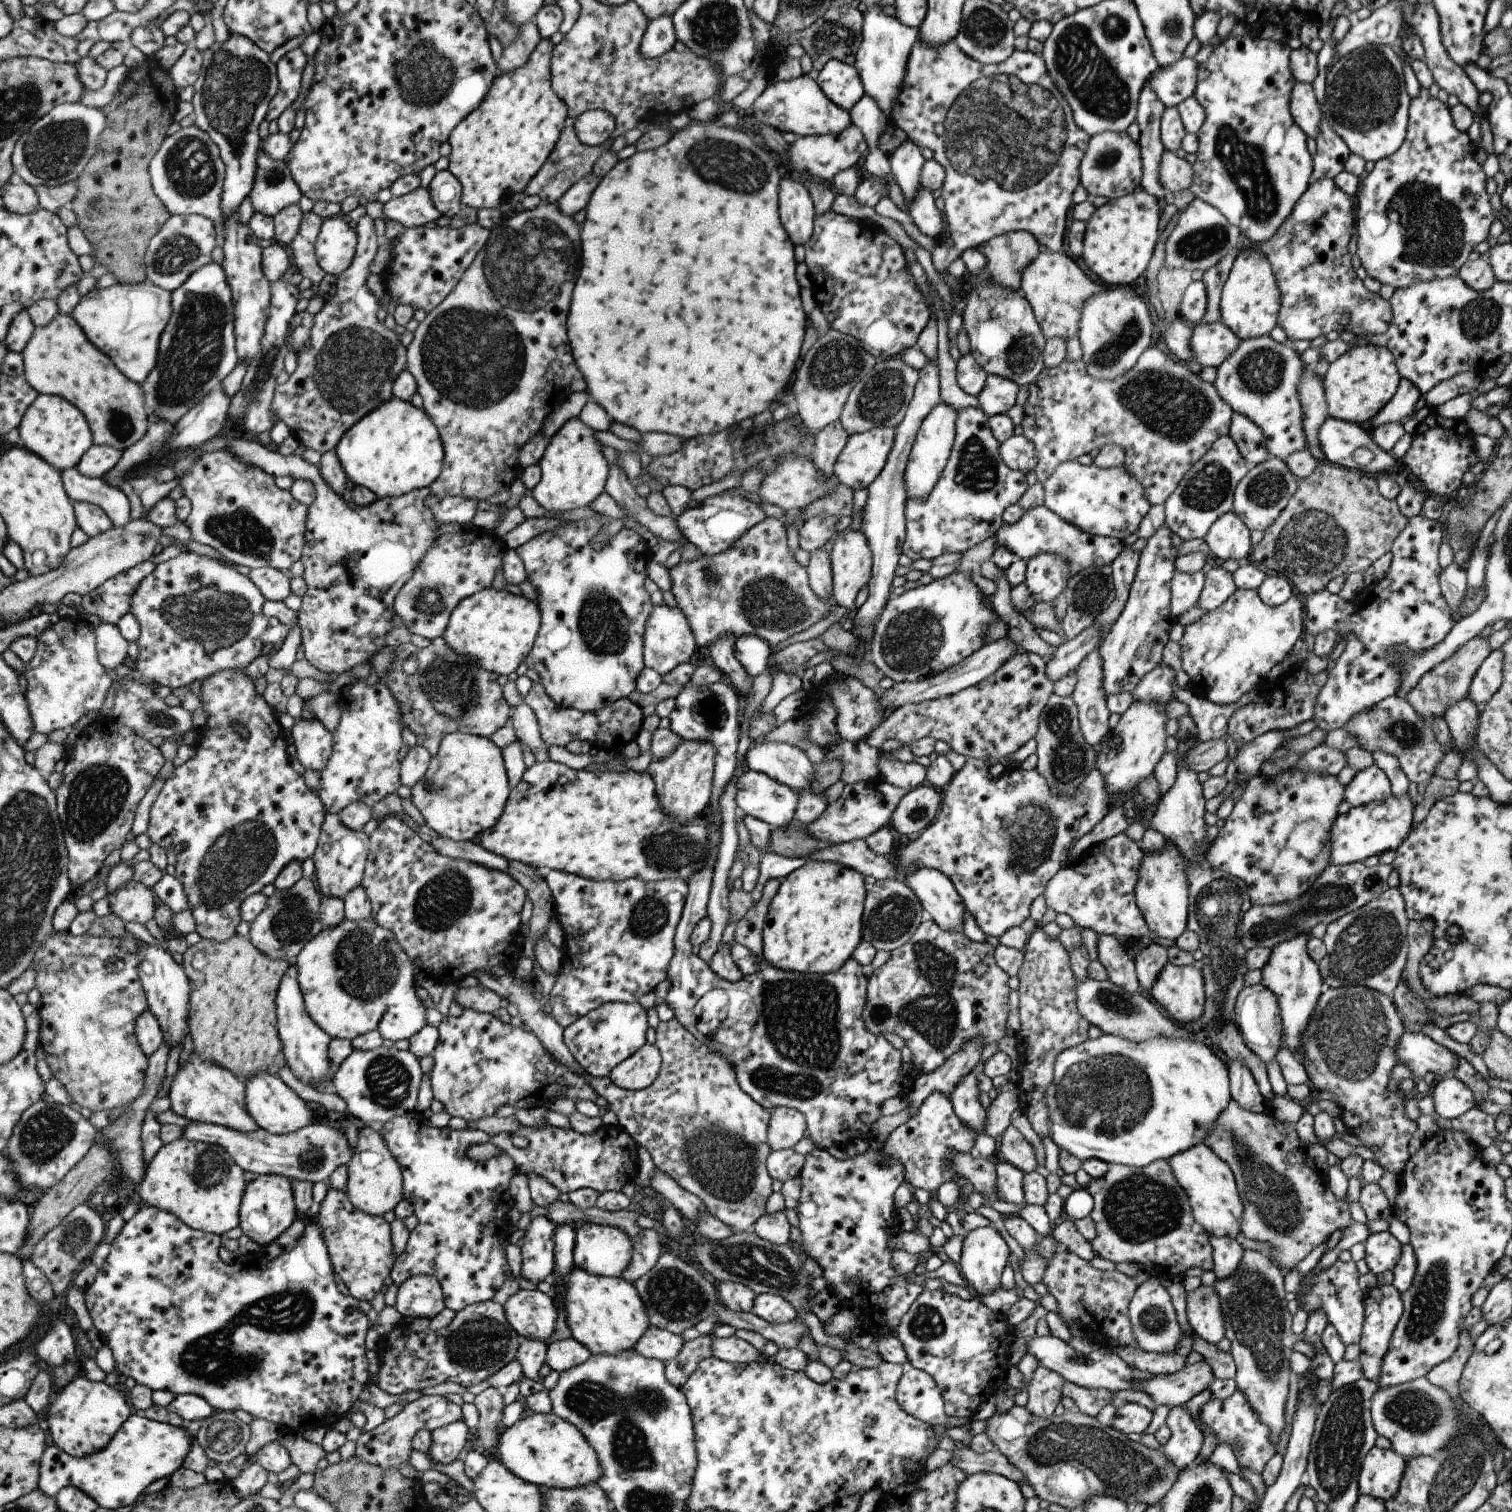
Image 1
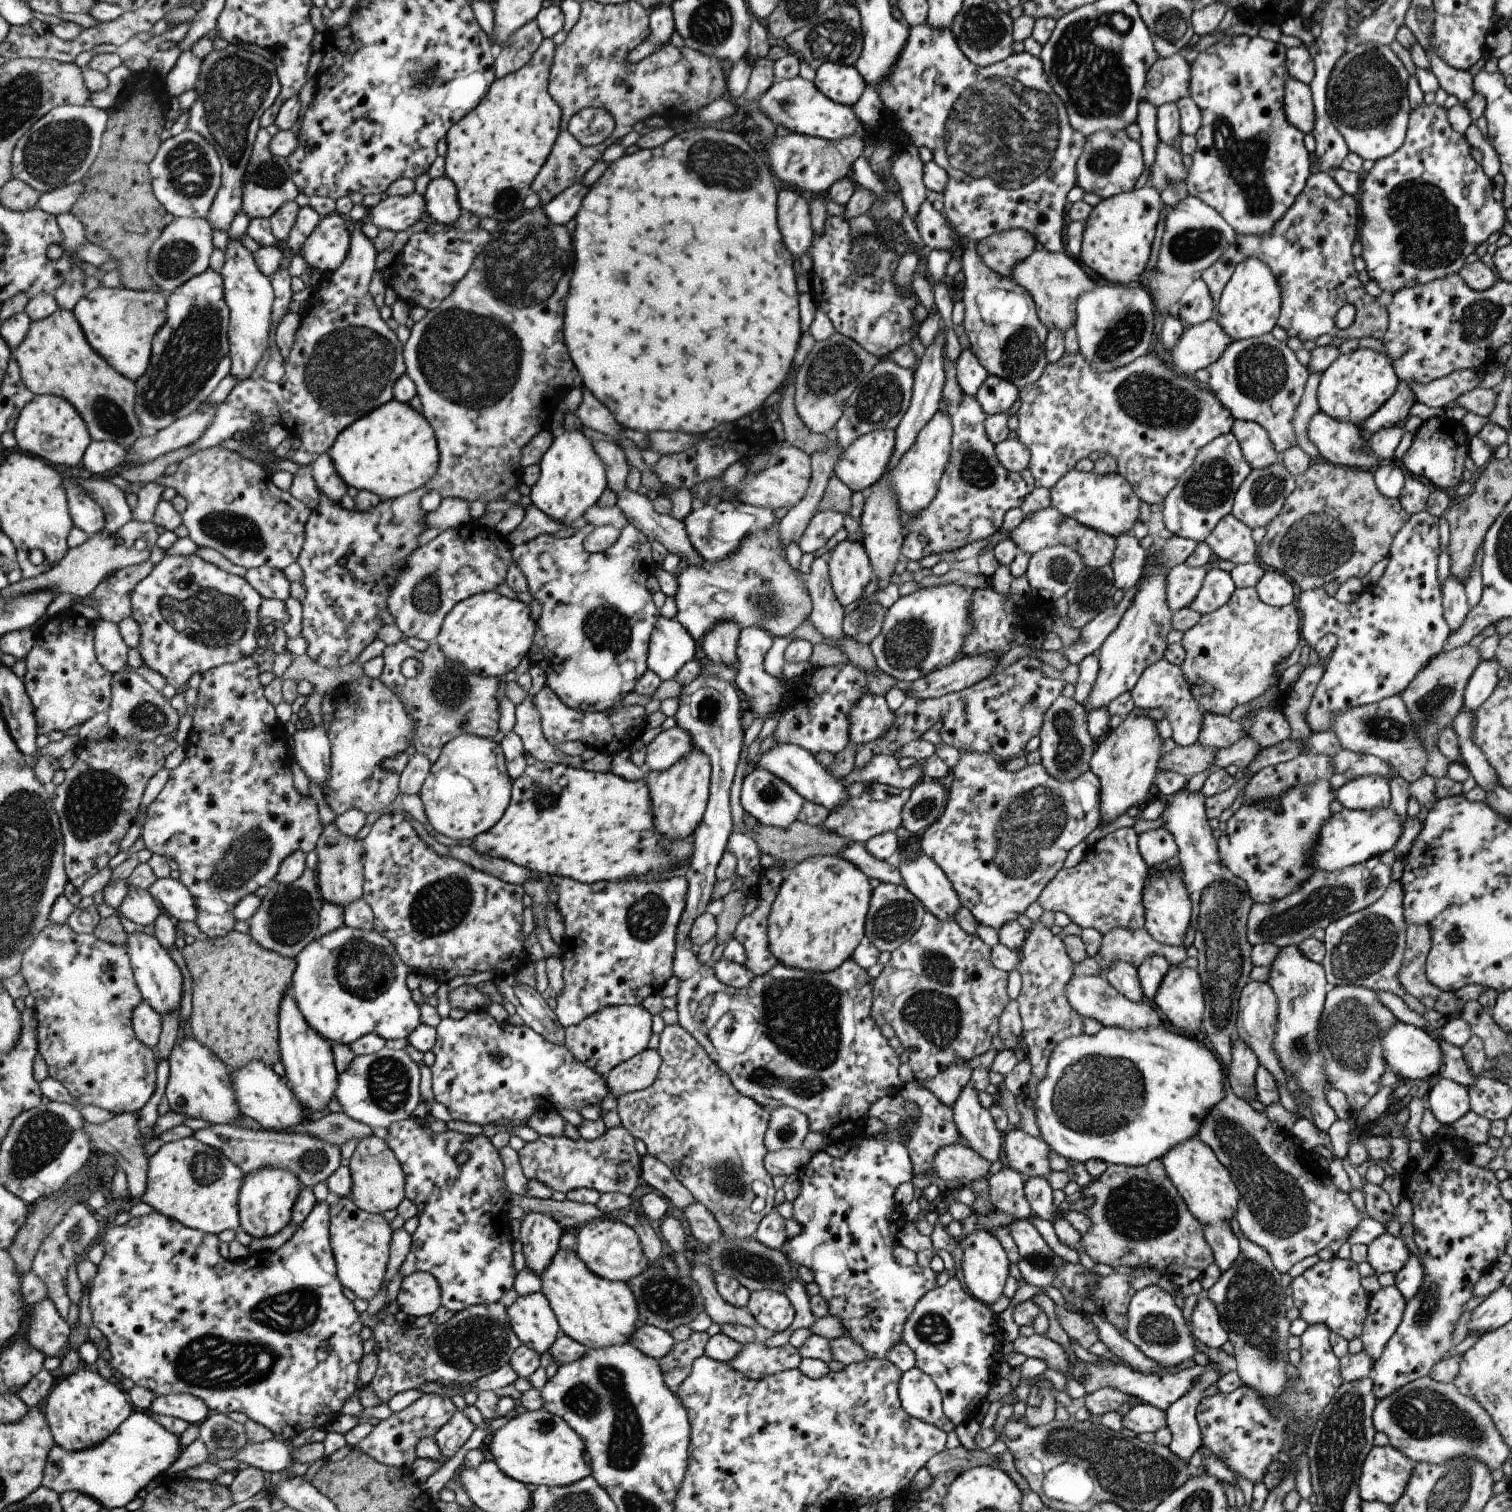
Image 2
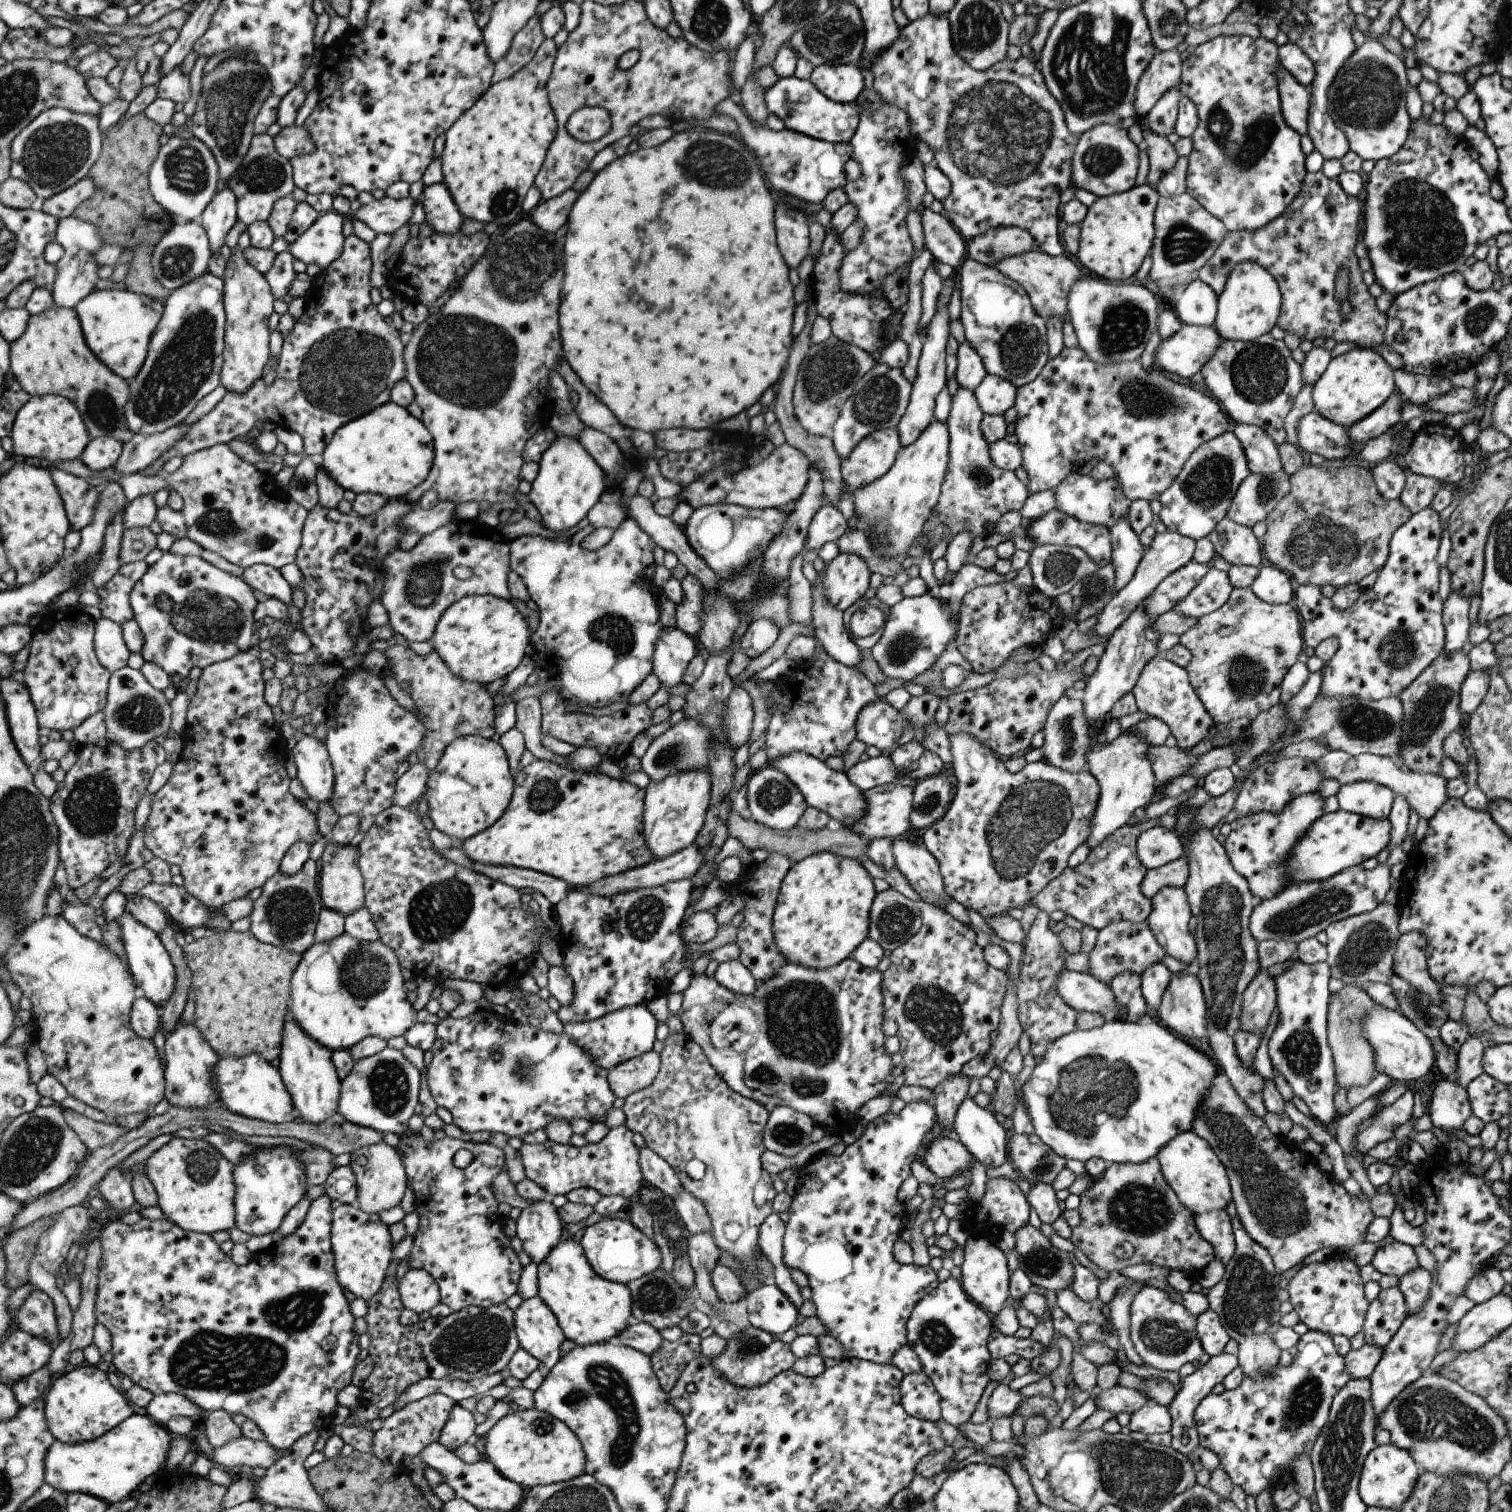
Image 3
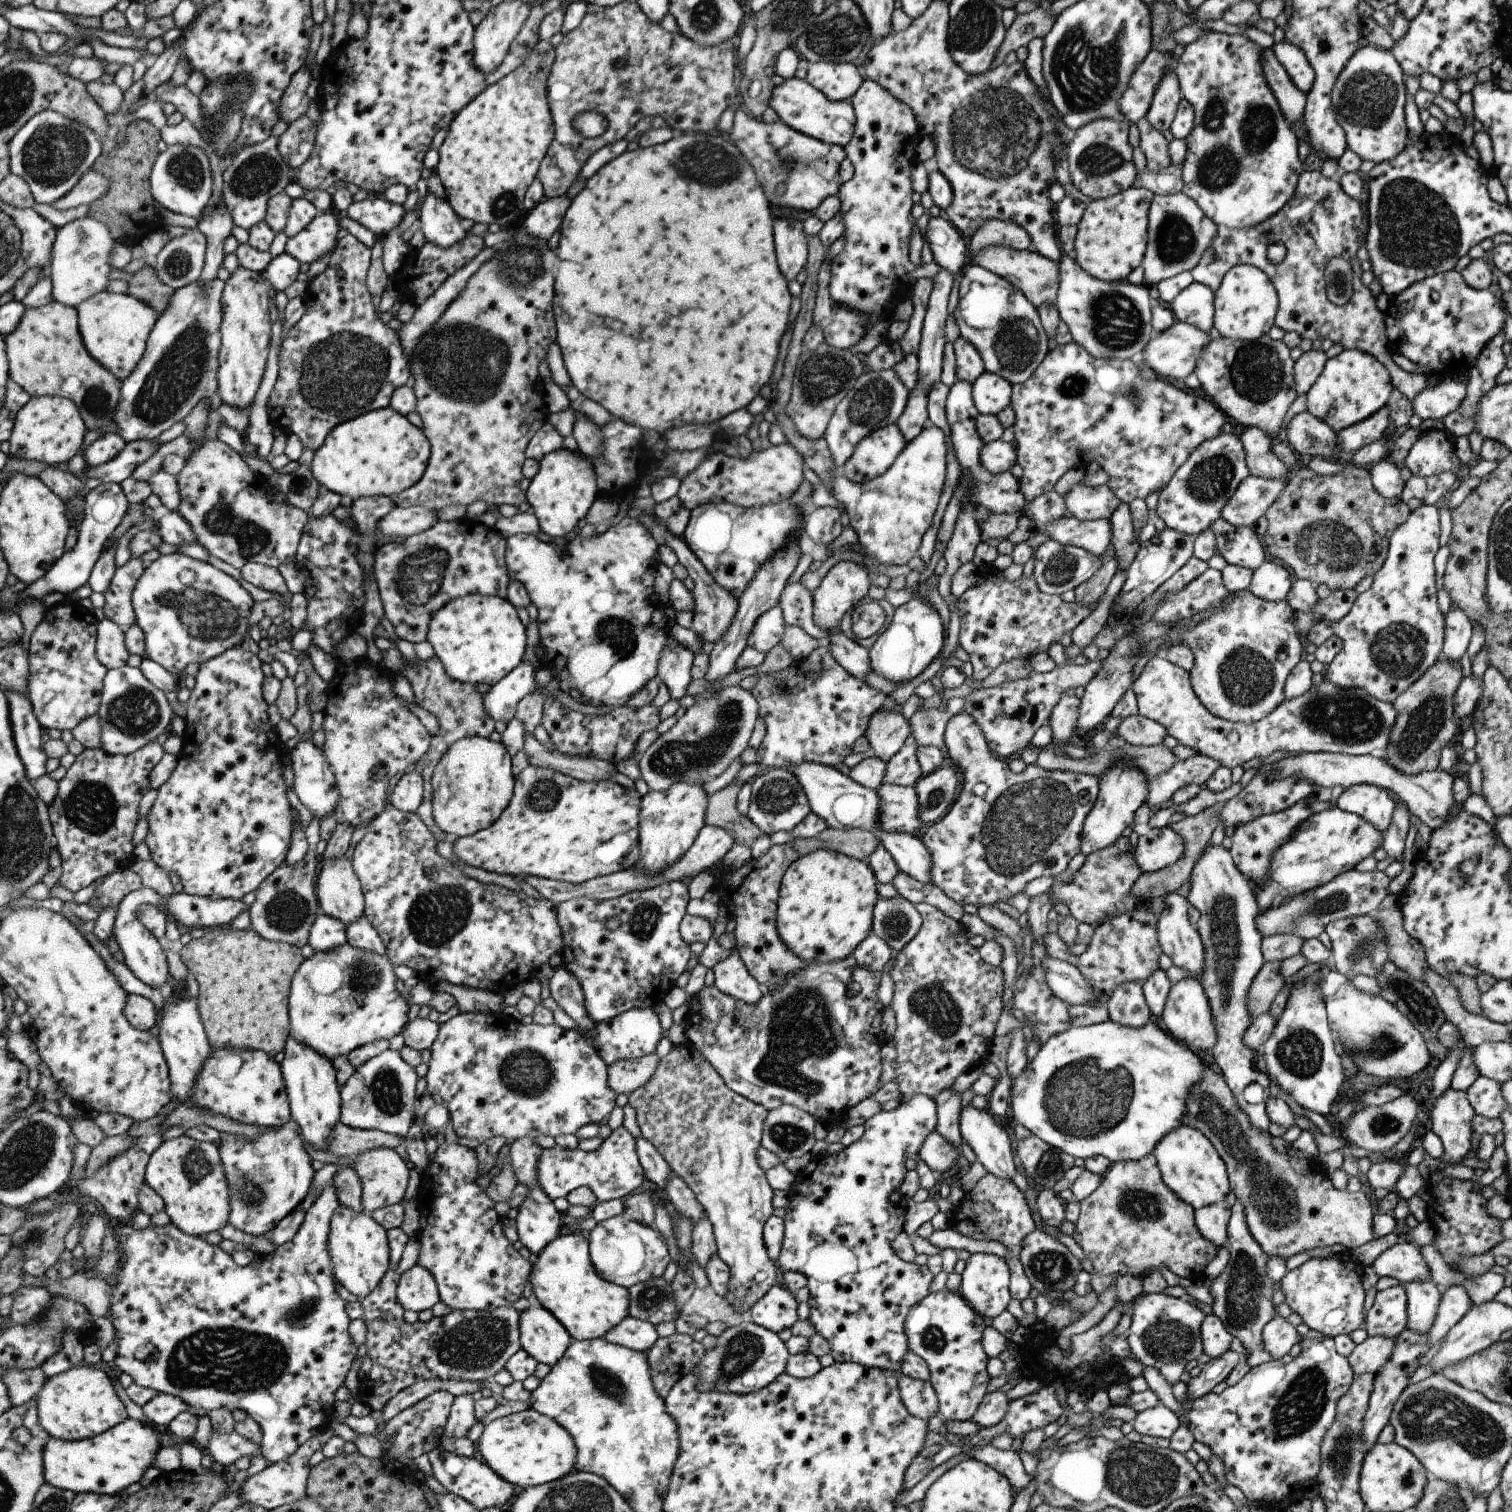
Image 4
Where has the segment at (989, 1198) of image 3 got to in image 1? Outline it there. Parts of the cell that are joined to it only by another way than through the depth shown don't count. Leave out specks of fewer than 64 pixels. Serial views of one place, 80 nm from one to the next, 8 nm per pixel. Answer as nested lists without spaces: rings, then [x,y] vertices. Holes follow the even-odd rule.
[[[994,1158],[994,1171],[996,1172],[996,1191],[998,1194],[995,1200],[1003,1200],[1013,1204],[1024,1202],[1023,1173],[1007,1161],[997,1158]]]

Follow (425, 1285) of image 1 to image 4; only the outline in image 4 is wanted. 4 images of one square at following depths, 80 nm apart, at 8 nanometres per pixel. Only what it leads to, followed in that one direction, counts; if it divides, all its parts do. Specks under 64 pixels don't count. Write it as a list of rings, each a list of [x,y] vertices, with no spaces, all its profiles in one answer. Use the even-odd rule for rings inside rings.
[[[418,1263],[405,1271],[398,1283],[398,1298],[403,1308],[417,1313],[431,1310],[441,1299],[437,1298],[436,1281],[431,1272]]]

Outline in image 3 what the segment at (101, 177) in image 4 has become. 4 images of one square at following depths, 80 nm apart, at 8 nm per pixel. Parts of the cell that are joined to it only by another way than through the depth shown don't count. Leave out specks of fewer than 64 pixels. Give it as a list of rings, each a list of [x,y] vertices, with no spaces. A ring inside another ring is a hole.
[[[87,176],[83,178],[83,181],[77,182],[75,186],[71,186],[71,189],[49,198],[43,204],[39,204],[40,209],[58,219],[72,216],[75,210],[81,206],[81,202],[91,200],[91,196],[97,194],[97,186],[95,184],[97,182],[91,176]]]

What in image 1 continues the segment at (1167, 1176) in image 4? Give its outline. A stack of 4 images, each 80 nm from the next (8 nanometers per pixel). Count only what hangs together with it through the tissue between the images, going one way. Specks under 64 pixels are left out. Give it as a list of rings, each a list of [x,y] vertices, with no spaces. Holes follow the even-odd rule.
[[[1203,1143],[1167,1160],[1177,1184],[1186,1192],[1193,1220],[1211,1237],[1234,1239],[1240,1232],[1242,1202],[1231,1169]]]

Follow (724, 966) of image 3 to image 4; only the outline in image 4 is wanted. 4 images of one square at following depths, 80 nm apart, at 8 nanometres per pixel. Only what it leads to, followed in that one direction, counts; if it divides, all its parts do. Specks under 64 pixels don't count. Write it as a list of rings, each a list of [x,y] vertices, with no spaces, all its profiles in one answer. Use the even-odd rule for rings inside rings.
[[[736,951],[719,960],[711,971],[714,986],[721,992],[745,1004],[755,1004],[764,995],[764,989],[749,975]]]

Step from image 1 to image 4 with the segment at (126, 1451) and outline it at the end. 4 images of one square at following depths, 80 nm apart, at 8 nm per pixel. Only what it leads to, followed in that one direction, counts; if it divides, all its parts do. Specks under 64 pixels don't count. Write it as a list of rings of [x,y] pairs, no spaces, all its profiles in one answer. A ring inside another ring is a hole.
[[[127,1418],[127,1421],[94,1438],[69,1441],[52,1437],[43,1450],[46,1483],[73,1493],[96,1493],[116,1497],[131,1484],[137,1484],[153,1467],[161,1446],[161,1436],[151,1426]]]

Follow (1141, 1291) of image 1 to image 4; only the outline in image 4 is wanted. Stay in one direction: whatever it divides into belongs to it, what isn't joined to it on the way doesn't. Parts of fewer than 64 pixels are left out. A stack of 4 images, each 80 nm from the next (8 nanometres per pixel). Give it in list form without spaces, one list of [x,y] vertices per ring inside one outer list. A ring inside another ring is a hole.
[[[1140,1293],[1131,1304],[1131,1325],[1125,1332],[1130,1357],[1145,1367],[1157,1370],[1172,1386],[1184,1370],[1203,1353],[1199,1328],[1205,1314],[1185,1297],[1172,1298],[1163,1293]]]

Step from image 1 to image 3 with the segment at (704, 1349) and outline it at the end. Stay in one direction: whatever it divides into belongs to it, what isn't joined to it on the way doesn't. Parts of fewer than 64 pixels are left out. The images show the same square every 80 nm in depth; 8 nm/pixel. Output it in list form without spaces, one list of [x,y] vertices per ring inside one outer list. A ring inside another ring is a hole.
[[[681,1334],[673,1342],[662,1339],[659,1349],[649,1356],[653,1374],[665,1394],[673,1388],[685,1366],[701,1355],[700,1341],[697,1334]]]

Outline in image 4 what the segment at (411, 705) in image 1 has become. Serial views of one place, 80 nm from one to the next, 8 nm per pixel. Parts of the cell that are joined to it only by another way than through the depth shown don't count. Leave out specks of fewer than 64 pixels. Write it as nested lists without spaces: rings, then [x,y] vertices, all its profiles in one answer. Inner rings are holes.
[[[434,655],[431,660],[416,659],[415,664],[411,666],[407,658],[402,658],[403,667],[398,674],[403,675],[405,679],[408,679],[412,685],[414,692],[416,705],[422,707],[426,711],[429,711],[439,723],[439,730],[434,736],[431,736],[431,747],[429,752],[415,764],[414,771],[421,772],[421,778],[423,778],[424,785],[424,802],[419,808],[419,817],[427,824],[427,827],[431,827],[431,772],[433,766],[438,766],[442,758],[442,753],[447,751],[450,745],[453,745],[455,741],[468,735],[469,737],[482,737],[488,738],[489,735],[494,732],[494,720],[491,716],[487,716],[486,711],[483,708],[482,695],[475,690],[474,686],[469,683],[458,682],[457,679],[452,679],[450,675],[446,673],[445,668],[442,666],[442,662]]]

